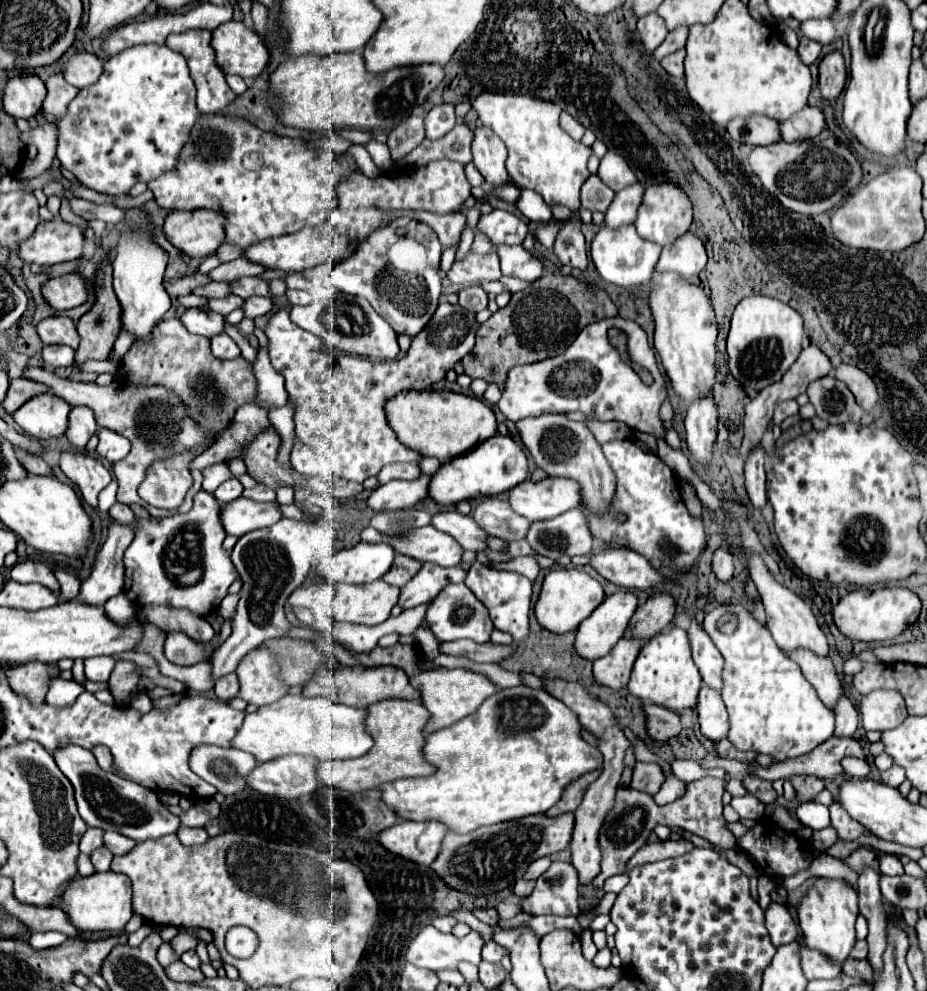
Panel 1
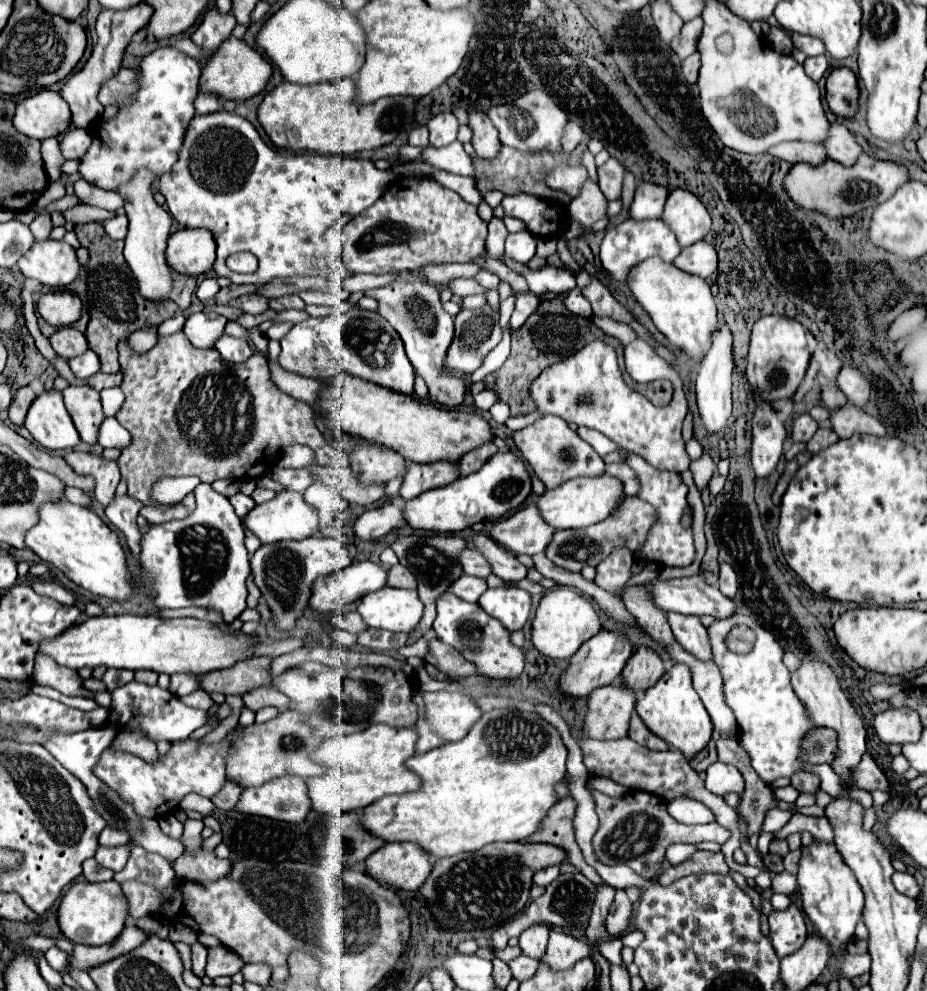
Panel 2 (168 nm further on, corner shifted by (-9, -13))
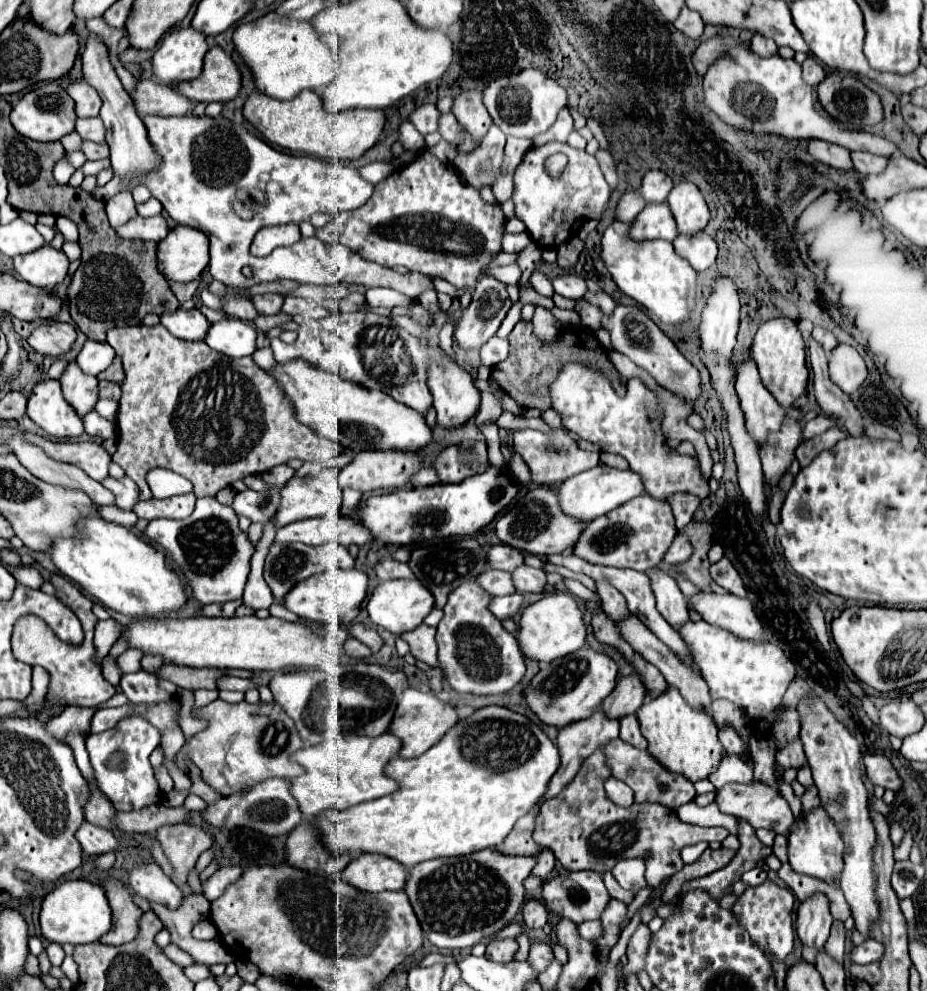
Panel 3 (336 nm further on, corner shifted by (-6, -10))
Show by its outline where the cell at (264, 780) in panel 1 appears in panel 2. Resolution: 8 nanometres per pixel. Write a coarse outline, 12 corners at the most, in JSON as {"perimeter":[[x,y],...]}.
{"perimeter":[[303,778],[245,788],[235,810],[301,824],[311,810]]}

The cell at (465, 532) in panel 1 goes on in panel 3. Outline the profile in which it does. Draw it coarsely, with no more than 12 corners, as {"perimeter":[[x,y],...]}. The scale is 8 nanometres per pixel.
{"perimeter":[[520,565],[512,581],[520,593],[540,593],[546,583],[542,569]]}

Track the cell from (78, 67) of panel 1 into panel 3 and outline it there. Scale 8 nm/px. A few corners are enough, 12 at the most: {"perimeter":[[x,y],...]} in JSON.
{"perimeter":[[152,79],[130,93],[136,113],[186,115],[190,101]]}

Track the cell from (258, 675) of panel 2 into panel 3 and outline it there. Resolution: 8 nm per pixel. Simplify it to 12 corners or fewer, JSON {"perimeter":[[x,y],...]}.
{"perimeter":[[168,663],[156,675],[182,689],[218,689],[222,669],[188,669]]}

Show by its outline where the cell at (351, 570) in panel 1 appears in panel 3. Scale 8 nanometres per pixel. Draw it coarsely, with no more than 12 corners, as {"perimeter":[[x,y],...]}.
{"perimeter":[[360,569],[316,573],[284,607],[314,623],[350,625],[368,591]]}

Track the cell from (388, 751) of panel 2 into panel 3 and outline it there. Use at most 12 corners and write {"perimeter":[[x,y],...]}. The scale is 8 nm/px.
{"perimeter":[[348,735],[296,751],[302,815],[394,793],[402,741]]}

